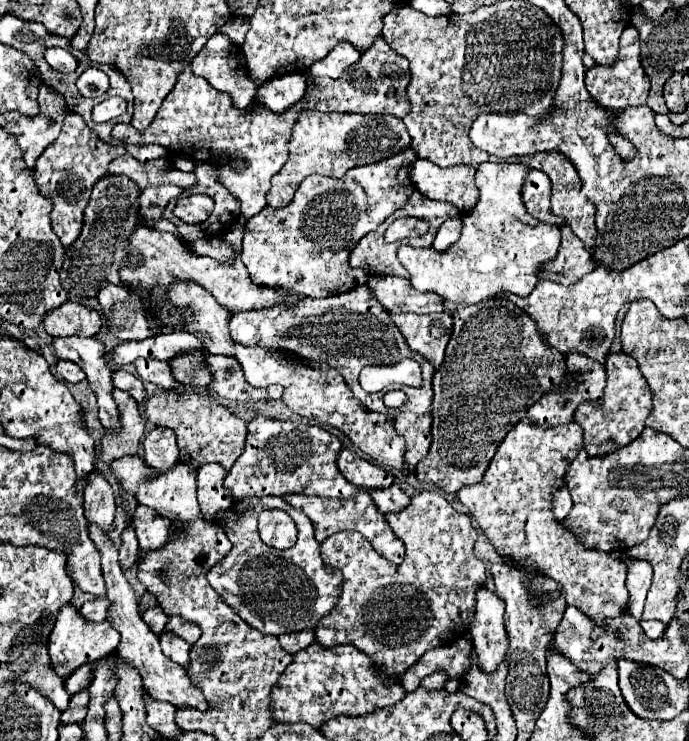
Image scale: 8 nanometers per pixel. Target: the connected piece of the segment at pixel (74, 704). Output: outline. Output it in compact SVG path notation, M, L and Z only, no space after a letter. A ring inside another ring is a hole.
M80 690L80 692L76 692L76 694L72 696L70 708L62 712L62 718L60 718L60 720L62 720L64 724L72 724L72 722L80 724L80 722L84 722L84 718L86 718L86 710L88 710L88 690Z

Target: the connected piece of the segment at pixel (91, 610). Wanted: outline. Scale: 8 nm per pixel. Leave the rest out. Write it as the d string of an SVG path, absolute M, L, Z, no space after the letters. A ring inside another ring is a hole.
M94 598L80 608L80 616L86 618L88 622L104 622L106 610L108 610L108 598Z

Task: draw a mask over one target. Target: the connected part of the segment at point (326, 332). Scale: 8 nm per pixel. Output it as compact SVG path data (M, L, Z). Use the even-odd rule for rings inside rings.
M368 284L358 286L350 292L344 294L332 294L328 298L302 298L294 304L280 304L264 310L250 310L250 312L238 312L230 320L230 334L236 344L242 346L266 346L266 348L282 348L288 352L294 352L306 360L314 362L328 362L332 368L340 370L344 380L348 382L350 388L354 388L354 396L364 402L366 408L380 412L384 416L394 418L396 412L384 406L382 396L384 392L378 394L368 394L360 388L358 374L360 366L370 366L370 364L382 364L382 344L388 342L388 350L398 350L398 360L402 358L412 358L418 360L422 366L422 386L418 388L418 414L426 414L430 410L432 402L432 364L422 356L410 350L410 346L404 342L404 336L400 330L396 330L390 312L372 298L372 290L368 290Z

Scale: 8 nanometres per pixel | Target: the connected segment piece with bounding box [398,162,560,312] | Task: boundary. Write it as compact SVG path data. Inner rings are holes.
M484 162L476 170L476 186L480 190L480 200L474 206L472 212L462 216L462 236L460 240L448 248L446 254L440 254L432 248L420 250L412 246L400 246L398 258L402 266L410 272L410 282L420 292L436 292L444 298L446 310L456 312L458 306L470 306L476 302L482 302L484 298L490 298L496 290L508 290L516 296L528 296L534 286L538 284L540 276L538 270L544 268L546 262L556 258L558 246L560 246L560 228L552 224L544 224L536 218L532 218L522 202L522 186L524 178L528 176L526 164L492 164Z

